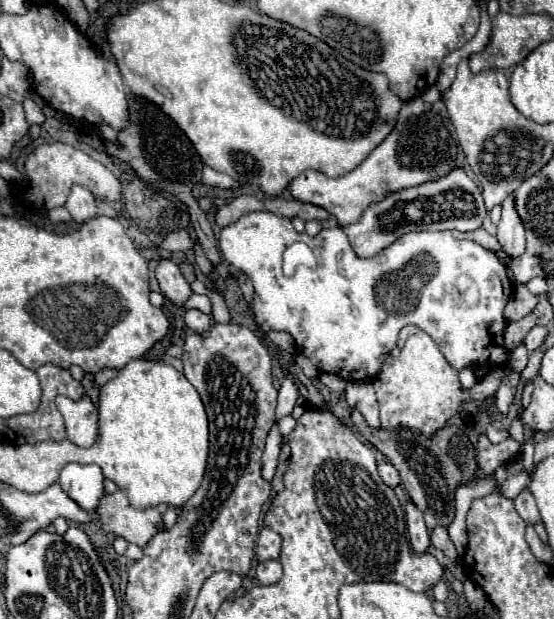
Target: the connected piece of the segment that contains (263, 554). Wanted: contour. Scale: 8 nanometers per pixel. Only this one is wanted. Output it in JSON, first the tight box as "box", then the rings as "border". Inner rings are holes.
{"box":[257,527,281,561],"border":[[[263,527],[259,531],[259,539],[257,539],[257,559],[259,561],[277,559],[279,553],[281,553],[281,537],[275,531]]]}

